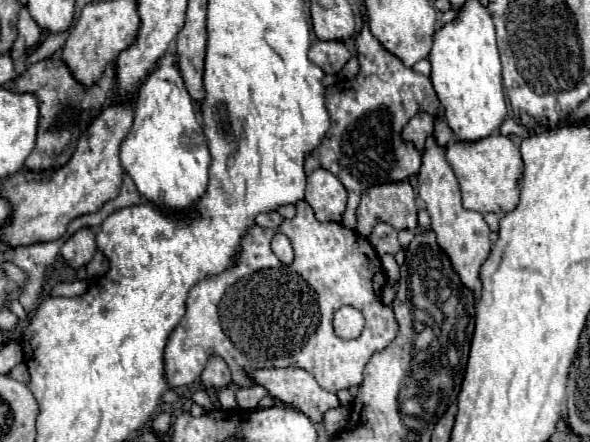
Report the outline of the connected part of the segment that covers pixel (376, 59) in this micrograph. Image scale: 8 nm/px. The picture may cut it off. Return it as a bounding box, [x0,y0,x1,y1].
[304,19,444,229]

